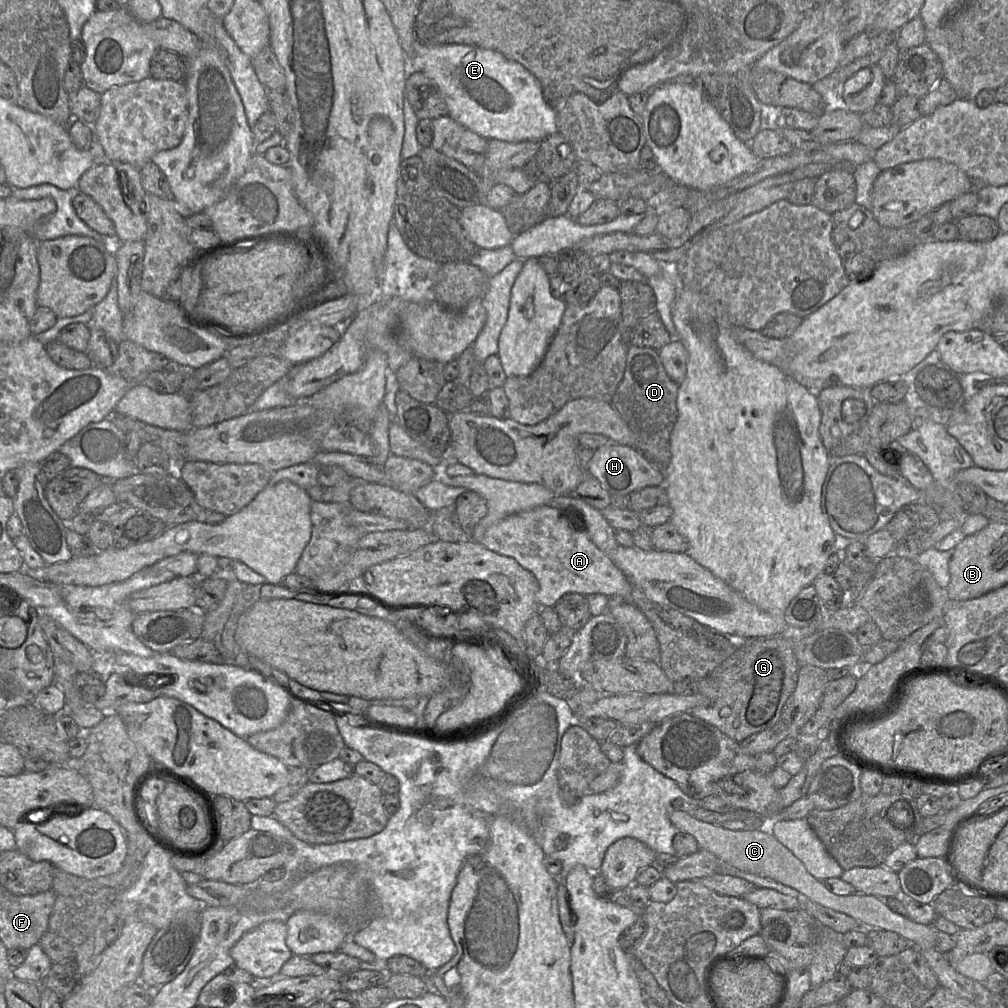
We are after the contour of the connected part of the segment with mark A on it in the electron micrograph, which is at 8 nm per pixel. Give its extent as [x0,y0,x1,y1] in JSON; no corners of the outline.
[480,506,633,607]

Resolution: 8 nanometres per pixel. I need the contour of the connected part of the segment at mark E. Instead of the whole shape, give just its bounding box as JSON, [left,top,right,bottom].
[411,44,558,141]

